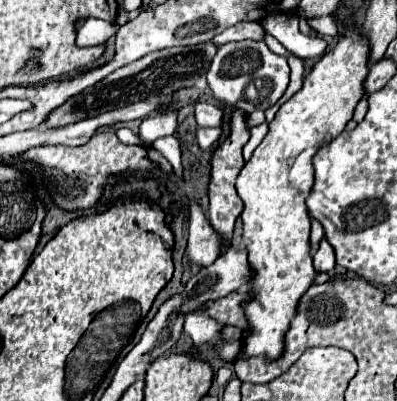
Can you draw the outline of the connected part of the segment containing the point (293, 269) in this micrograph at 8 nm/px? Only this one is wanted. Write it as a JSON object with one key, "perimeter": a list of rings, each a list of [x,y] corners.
{"perimeter":[[[343,31],[343,37],[337,45],[321,57],[309,75],[305,75],[301,91],[297,91],[289,101],[281,105],[275,119],[269,123],[269,133],[253,151],[251,159],[245,163],[237,177],[237,193],[243,199],[243,243],[247,243],[247,257],[251,267],[249,277],[249,299],[241,303],[247,317],[247,335],[241,339],[241,347],[233,357],[233,363],[239,359],[251,357],[267,357],[269,361],[277,361],[285,351],[285,335],[291,327],[293,317],[297,315],[299,299],[307,293],[311,285],[319,285],[329,281],[327,273],[321,273],[313,267],[311,255],[311,239],[309,239],[309,213],[305,207],[305,199],[313,187],[313,155],[331,143],[353,117],[353,109],[357,101],[363,97],[363,81],[369,73],[367,69],[369,47],[367,41],[355,31]]]}

